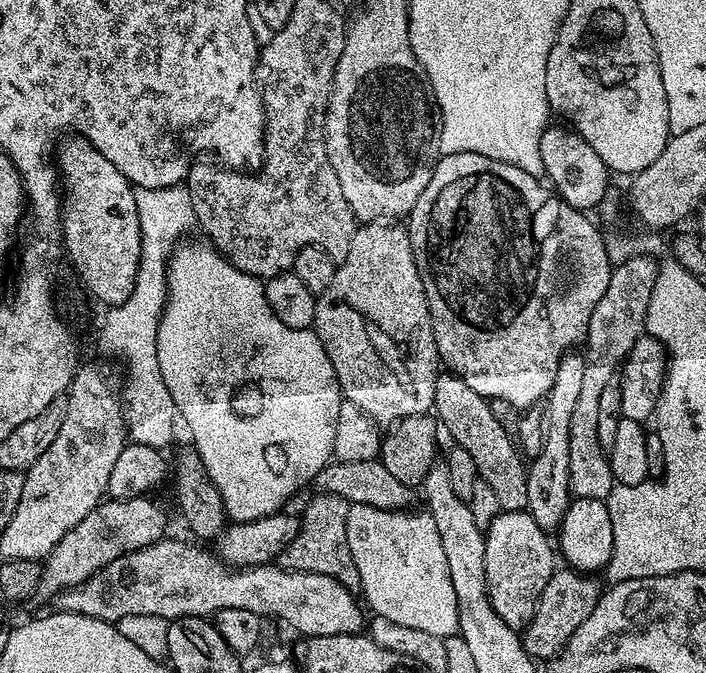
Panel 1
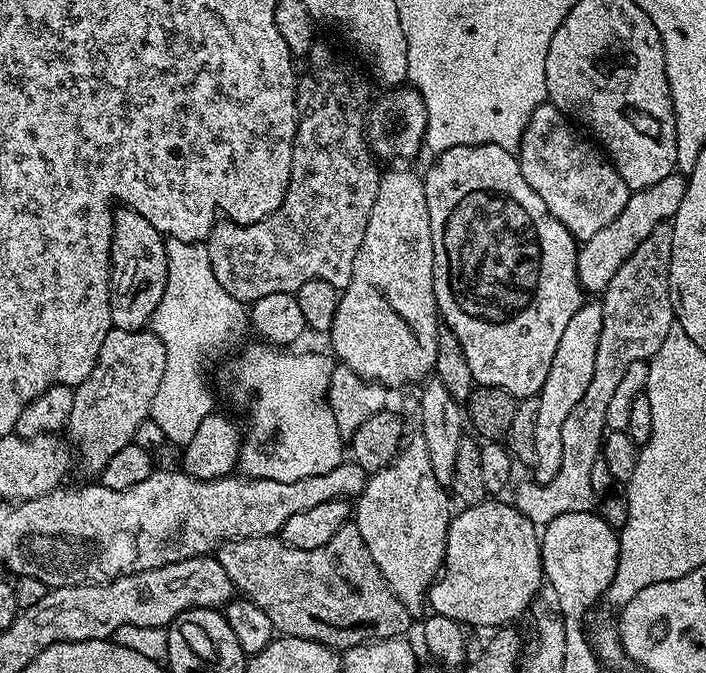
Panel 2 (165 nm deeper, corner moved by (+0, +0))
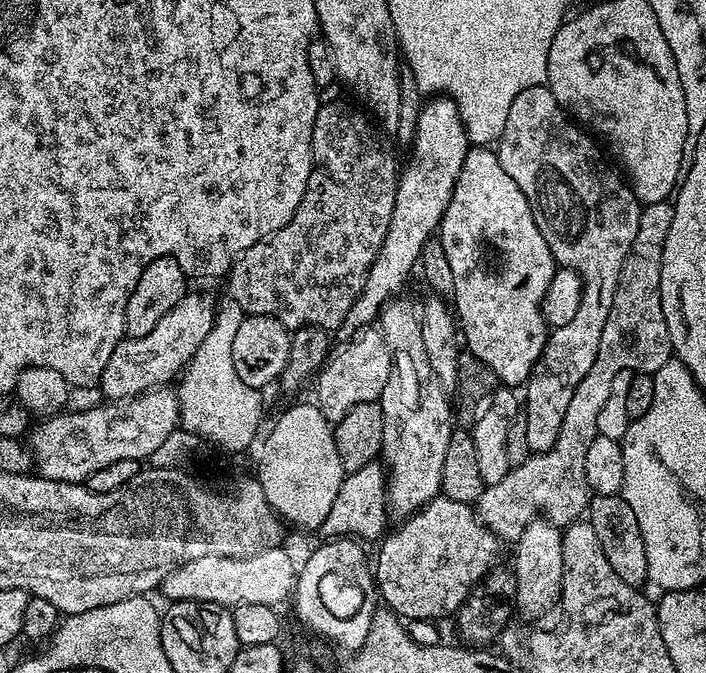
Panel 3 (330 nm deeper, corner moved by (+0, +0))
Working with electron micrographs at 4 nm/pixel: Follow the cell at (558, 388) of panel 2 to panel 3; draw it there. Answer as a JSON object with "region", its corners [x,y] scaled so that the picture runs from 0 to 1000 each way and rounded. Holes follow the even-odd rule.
{"region":[[[763,125],[739,134],[739,140],[728,146],[722,169],[717,169],[717,187],[701,221],[703,232],[711,241],[711,253],[717,253],[717,259],[722,259],[728,270],[734,270],[739,288],[745,288],[756,330],[762,330],[762,342],[768,342],[768,354],[773,354],[789,394],[813,401],[827,421],[819,467],[813,467],[813,473],[809,478],[802,478],[802,484],[780,489],[771,525],[762,532],[739,582],[745,596],[739,606],[739,621],[745,627],[748,670],[754,675],[779,669],[785,657],[790,657],[790,639],[796,639],[802,603],[807,603],[807,591],[813,587],[813,579],[819,579],[819,568],[830,562],[836,544],[841,544],[841,532],[847,532],[847,508],[853,508],[853,490],[858,490],[858,473],[864,473],[870,431],[875,425],[887,377],[892,377],[898,348],[904,348],[909,305],[895,287],[885,263],[856,239],[857,227],[853,220],[850,227],[848,218],[851,215],[820,183],[807,177],[775,125]]]}

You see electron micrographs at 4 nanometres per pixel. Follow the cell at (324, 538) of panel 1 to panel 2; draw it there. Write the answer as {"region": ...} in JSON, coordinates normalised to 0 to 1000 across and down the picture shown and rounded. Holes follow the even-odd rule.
{"region":[[[494,776],[484,782],[484,788],[479,788],[479,793],[473,793],[473,799],[467,799],[467,805],[462,805],[462,811],[450,811],[450,817],[439,817],[438,820],[421,820],[409,817],[402,805],[391,796],[361,796],[357,801],[326,802],[305,816],[303,831],[314,841],[314,847],[320,847],[320,853],[326,859],[330,875],[336,881],[343,883],[344,890],[357,892],[360,900],[367,900],[375,912],[382,918],[387,935],[398,945],[415,945],[416,948],[431,948],[443,951],[452,957],[460,957],[462,961],[472,966],[486,966],[500,963],[508,957],[520,957],[528,951],[554,951],[567,948],[574,944],[572,938],[578,933],[578,921],[581,911],[575,906],[575,900],[569,900],[569,895],[552,877],[552,871],[547,865],[547,859],[541,859],[541,847],[535,847],[535,841],[530,835],[530,829],[524,823],[524,817],[518,811],[513,793],[507,793],[503,777]]]}

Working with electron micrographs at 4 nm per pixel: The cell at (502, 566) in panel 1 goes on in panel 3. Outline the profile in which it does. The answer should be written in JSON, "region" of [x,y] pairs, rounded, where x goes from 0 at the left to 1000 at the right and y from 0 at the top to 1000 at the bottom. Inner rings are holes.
{"region":[[[627,734],[568,779],[572,780],[562,790],[551,789],[542,798],[538,822],[530,826],[530,860],[537,890],[550,896],[545,897],[548,908],[559,909],[574,923],[627,923],[627,915],[639,917],[650,909],[669,875],[704,842],[711,804],[680,774],[670,750],[643,746]]]}

